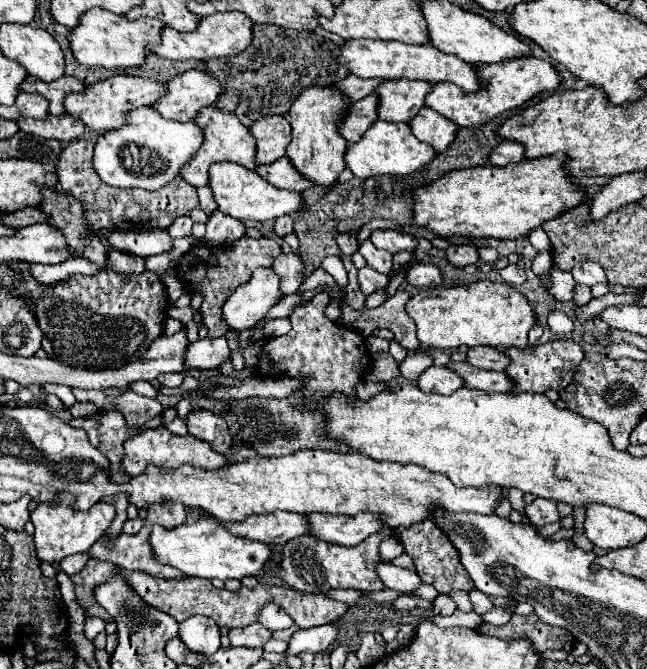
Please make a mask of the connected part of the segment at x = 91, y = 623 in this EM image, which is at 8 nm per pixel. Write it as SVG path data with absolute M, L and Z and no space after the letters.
M86 617L84 619L84 635L86 639L94 639L100 631L104 631L104 621L100 617Z

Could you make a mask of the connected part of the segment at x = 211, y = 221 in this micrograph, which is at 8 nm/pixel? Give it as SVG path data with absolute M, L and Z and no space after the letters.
M220 209L212 211L212 215L206 221L206 235L204 235L204 243L206 245L230 245L236 239L240 239L246 233L246 225L230 215L222 215Z

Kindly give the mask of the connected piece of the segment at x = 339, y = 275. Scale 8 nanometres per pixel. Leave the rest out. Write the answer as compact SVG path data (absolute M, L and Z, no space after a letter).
M328 256L322 262L322 268L328 272L341 287L347 286L348 274L343 262L338 256Z

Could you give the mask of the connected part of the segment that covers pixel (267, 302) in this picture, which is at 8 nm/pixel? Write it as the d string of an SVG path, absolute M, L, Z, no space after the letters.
M260 267L252 273L252 279L248 283L244 283L242 287L238 287L230 299L224 305L224 321L228 323L230 329L236 331L246 331L252 329L284 295L280 295L280 277L270 269L270 267Z

